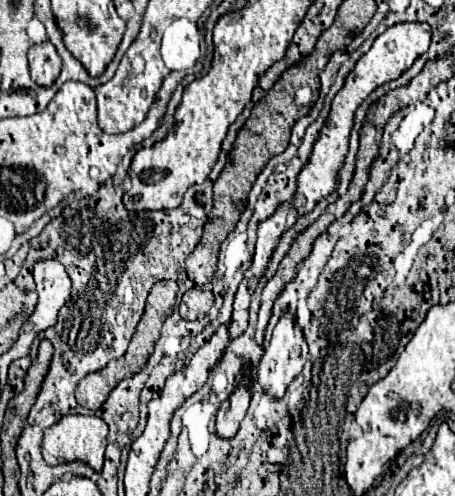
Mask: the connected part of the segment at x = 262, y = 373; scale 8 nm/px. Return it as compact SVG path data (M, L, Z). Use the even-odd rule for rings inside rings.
M284 313L280 317L280 321L276 323L274 331L272 331L272 339L270 339L270 347L266 349L260 365L258 365L258 375L256 375L256 383L260 385L260 389L268 395L272 395L272 399L282 399L286 393L286 387L290 385L290 381L302 371L306 359L304 359L304 335L298 329L296 321L290 317L290 313Z

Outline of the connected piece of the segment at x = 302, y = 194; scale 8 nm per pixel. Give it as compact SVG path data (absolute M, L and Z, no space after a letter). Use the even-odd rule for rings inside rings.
M400 23L394 25L390 29L386 29L372 45L372 49L362 55L354 67L354 71L346 77L344 87L338 91L338 95L332 101L332 111L324 123L324 129L320 131L318 141L314 143L314 151L310 161L304 165L304 169L298 175L298 189L292 201L280 205L280 209L268 217L266 221L262 221L258 225L258 243L256 243L256 251L252 257L252 265L250 269L244 273L244 281L240 283L236 297L234 297L234 313L238 313L238 317L242 317L242 331L248 325L248 307L250 307L250 297L260 281L260 277L264 275L268 261L276 249L276 243L280 241L282 233L288 231L298 217L304 217L306 213L310 213L316 203L324 197L328 197L330 193L336 191L338 187L338 171L344 165L346 153L348 153L348 141L350 141L350 131L354 125L354 111L358 109L358 105L382 83L388 83L392 79L398 79L406 69L412 67L412 63L426 53L430 47L430 25L428 23Z

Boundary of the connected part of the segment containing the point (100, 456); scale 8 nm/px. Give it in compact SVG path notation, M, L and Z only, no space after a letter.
M66 415L56 425L48 427L44 431L42 439L42 453L48 465L60 465L70 461L82 461L90 465L96 473L102 471L104 463L104 451L106 451L106 435L108 425L100 417L86 417L86 415Z

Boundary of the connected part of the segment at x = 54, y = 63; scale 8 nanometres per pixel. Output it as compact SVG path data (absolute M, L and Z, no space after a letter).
M50 41L34 45L28 53L28 61L30 61L30 75L38 85L50 87L58 79L62 69L62 59L56 53L54 45L50 45Z

